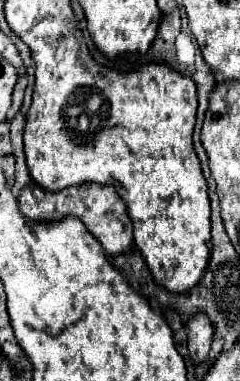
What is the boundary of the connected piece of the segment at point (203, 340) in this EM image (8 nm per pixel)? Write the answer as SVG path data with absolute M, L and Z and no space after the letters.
M198 314L198 316L190 318L190 324L188 324L188 352L194 360L194 364L202 364L208 358L210 344L212 344L212 334L214 334L214 328L204 314Z

